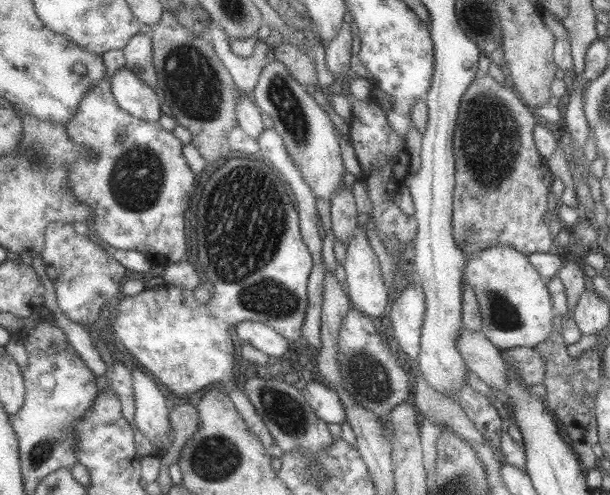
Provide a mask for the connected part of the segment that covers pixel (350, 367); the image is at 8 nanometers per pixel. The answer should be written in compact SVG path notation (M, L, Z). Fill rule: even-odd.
M350 305L342 317L337 336L336 360L341 385L344 391L366 407L384 424L394 405L408 401L411 396L407 369L398 364L398 359L390 352L384 337L381 336L378 321L365 316Z

